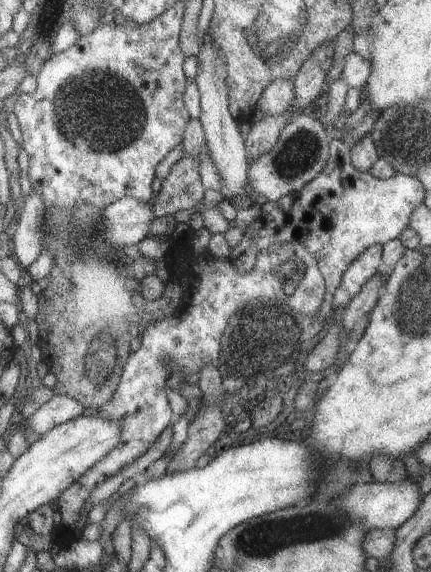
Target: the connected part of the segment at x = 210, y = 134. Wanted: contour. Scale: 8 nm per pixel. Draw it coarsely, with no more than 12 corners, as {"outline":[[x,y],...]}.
{"outline":[[206,33],[195,82],[208,153],[229,200],[249,160],[229,111],[227,66]]}

